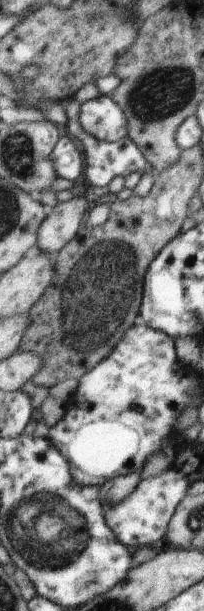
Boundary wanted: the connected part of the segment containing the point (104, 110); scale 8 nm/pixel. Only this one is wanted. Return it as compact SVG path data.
M97 95L80 106L79 125L97 141L113 143L128 137L128 119L110 95Z

